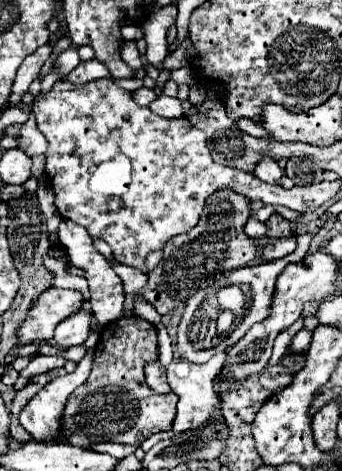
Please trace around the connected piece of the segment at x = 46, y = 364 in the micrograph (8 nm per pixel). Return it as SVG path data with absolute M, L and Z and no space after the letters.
M35 356L27 368L23 368L19 374L25 376L25 378L33 378L37 374L43 374L43 372L49 372L49 370L55 370L55 368L63 368L65 366L65 358L61 356Z

